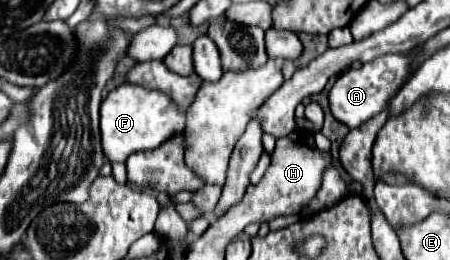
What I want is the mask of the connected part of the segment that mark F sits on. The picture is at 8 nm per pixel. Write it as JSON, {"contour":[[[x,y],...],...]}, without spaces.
{"contour":[[[123,83],[113,89],[101,103],[101,147],[109,163],[125,163],[131,153],[157,149],[167,137],[181,133],[185,127],[185,115],[177,111],[177,105],[163,93]]]}

